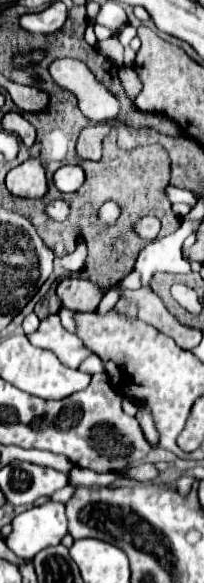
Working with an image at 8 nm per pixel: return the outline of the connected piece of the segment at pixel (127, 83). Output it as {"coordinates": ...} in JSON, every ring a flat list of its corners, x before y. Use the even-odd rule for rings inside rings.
{"coordinates":[[124,66,124,68,120,68,118,78,120,78,120,82,122,82,122,88,124,88,126,96,130,98,130,102,134,102,136,94,138,94,138,92,140,92,140,88,142,88,142,84,140,84,140,80,138,80,136,72,134,72,132,68,126,68,126,66],[122,76,128,76,128,78,122,78]]}

